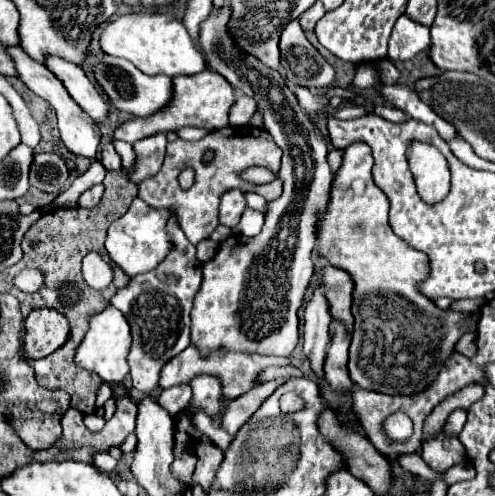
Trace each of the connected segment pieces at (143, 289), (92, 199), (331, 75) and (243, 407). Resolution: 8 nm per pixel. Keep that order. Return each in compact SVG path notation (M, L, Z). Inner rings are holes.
M172 220L168 226L174 242L172 254L156 270L150 270L144 276L134 276L130 284L118 290L110 300L110 304L126 316L132 328L134 342L128 354L130 376L134 388L138 388L144 396L158 396L162 366L190 344L190 310L202 284L202 264L196 260L196 246L190 244L176 220Z
M98 184L98 186L92 186L90 190L86 190L86 192L80 196L80 200L78 200L78 206L82 206L82 208L96 206L96 204L100 202L102 194L104 194L104 186L102 186L102 184Z
M292 20L280 34L280 58L288 80L306 88L332 88L336 80L334 68L308 42L304 30Z
M276 378L270 382L262 382L262 384L254 386L252 390L248 390L246 394L242 394L240 398L232 400L222 414L220 426L224 430L228 430L230 434L236 434L242 428L242 424L246 424L250 420L250 416L262 406L262 402L266 398L270 398L270 394L274 394L274 390L278 386L282 386L286 380L288 378Z

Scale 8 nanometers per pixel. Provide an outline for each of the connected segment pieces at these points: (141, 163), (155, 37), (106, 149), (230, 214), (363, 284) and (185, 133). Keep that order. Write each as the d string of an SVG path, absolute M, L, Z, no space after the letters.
M158 132L150 138L142 138L138 142L134 142L134 150L136 150L136 156L138 156L138 162L130 174L130 180L140 184L144 178L148 176L154 176L162 162L164 162L164 154L166 154L166 134L164 132Z
M124 14L104 28L100 46L110 56L130 60L138 70L148 76L192 76L206 68L204 56L194 46L186 26L168 14Z
M108 142L108 144L104 144L104 146L102 146L100 162L104 164L104 168L106 168L106 170L120 170L120 168L122 168L120 158L118 158L118 152L114 150L112 142Z
M240 190L226 192L222 196L222 202L220 202L220 224L228 226L228 228L234 228L240 222L240 216L242 216L244 208L246 208L244 192L240 192Z
M354 142L350 148L346 148L344 162L334 176L330 196L330 204L320 222L320 246L316 248L316 254L324 256L332 266L346 270L354 284L358 284L358 290L354 286L352 302L354 334L348 362L350 378L360 388L374 392L392 396L416 394L434 382L438 370L442 370L442 364L454 354L454 346L462 334L470 328L478 328L478 318L468 312L440 310L428 296L422 296L418 290L418 282L424 282L430 272L428 256L392 234L388 224L388 198L372 180L372 152L366 142Z
M184 126L182 130L178 130L178 136L184 138L184 140L200 140L208 134L208 130L202 130L202 128L194 128L194 126Z

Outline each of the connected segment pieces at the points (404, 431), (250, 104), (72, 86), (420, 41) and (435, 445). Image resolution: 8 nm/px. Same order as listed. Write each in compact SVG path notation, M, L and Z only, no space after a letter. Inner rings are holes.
M400 411L386 418L383 423L383 429L390 440L396 440L396 442L408 440L413 433L412 421Z
M240 96L230 110L230 124L232 126L250 124L250 118L252 118L254 112L258 112L256 101L252 100L250 96Z
M48 56L50 70L62 80L68 94L80 104L80 108L98 124L104 124L110 114L110 104L100 96L96 86L84 74L84 70L58 56Z
M400 16L390 36L388 56L392 60L410 60L418 52L424 52L428 44L430 44L430 30L410 20L408 16Z
M440 430L432 440L422 442L420 456L430 468L446 472L450 466L466 460L466 450L460 444L458 436L448 436L444 430Z

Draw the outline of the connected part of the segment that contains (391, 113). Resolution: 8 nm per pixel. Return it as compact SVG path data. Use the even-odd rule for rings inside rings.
M376 106L374 113L391 122L404 122L404 120L406 120L404 112L398 110L398 108L395 108L394 106Z

